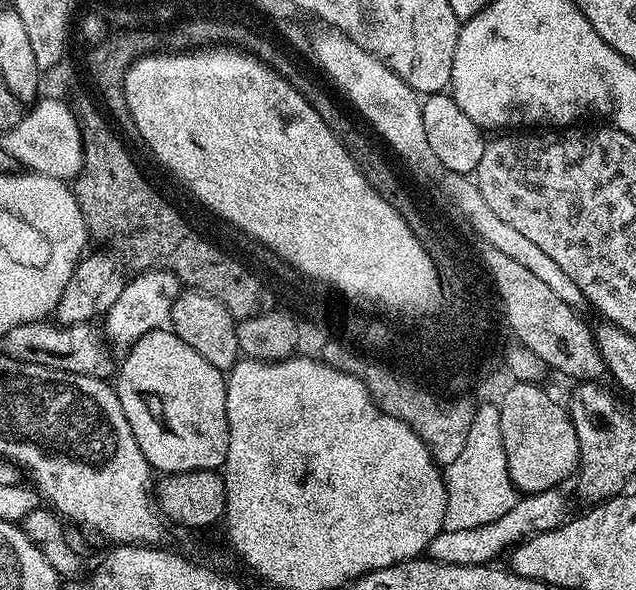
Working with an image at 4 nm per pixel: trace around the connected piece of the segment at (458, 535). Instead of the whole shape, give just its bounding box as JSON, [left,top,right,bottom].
[427,487,568,568]

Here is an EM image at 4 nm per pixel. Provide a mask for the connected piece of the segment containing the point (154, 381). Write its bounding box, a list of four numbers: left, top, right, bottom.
[114,327,228,474]

